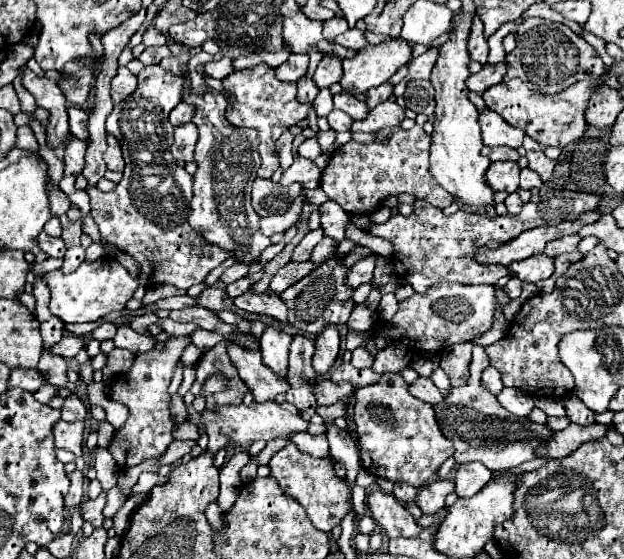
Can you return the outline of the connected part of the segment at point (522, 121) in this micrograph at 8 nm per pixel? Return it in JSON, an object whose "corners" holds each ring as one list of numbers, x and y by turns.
{"corners":[[604,75,598,79,598,83,584,79,584,81,578,81,576,85,560,91,558,95,542,95,538,91,532,91,524,81,510,79,510,81,502,81,490,89,486,89,484,101,488,103,488,107,492,111,502,115,504,121,508,121,512,127,526,131,540,145,566,147,568,143,574,143,582,137,582,133,586,129,584,113,586,113,588,101,590,101,592,93,596,93,596,89,602,85,606,85]]}

